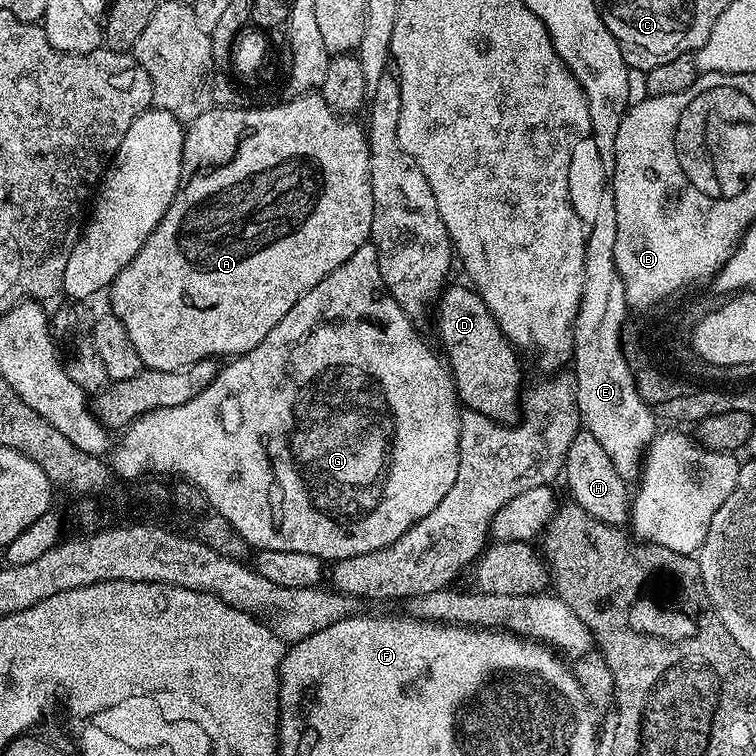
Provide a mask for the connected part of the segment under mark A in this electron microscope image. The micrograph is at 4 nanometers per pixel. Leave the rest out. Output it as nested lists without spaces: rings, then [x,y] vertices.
[[[319,91],[307,92],[305,96],[294,96],[283,102],[267,106],[240,106],[244,108],[228,108],[229,106],[213,106],[198,118],[194,118],[184,133],[184,149],[182,150],[182,174],[180,188],[176,197],[170,202],[166,214],[158,222],[156,229],[146,238],[142,250],[134,254],[134,258],[114,278],[107,289],[106,297],[112,303],[111,315],[118,317],[122,326],[126,326],[126,334],[130,334],[130,342],[134,342],[134,350],[138,350],[138,358],[145,368],[154,370],[174,370],[189,368],[194,362],[208,360],[219,356],[235,358],[254,350],[286,314],[290,314],[290,306],[309,292],[330,270],[342,266],[354,250],[369,243],[374,222],[374,194],[370,182],[370,162],[368,161],[368,138],[363,127],[360,128],[352,118],[341,118],[321,98]]]

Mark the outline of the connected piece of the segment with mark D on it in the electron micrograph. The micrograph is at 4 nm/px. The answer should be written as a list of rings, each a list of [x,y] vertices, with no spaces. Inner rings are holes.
[[[449,283],[445,287],[444,291],[440,293],[438,299],[435,301],[434,309],[436,308],[436,332],[440,335],[440,344],[444,347],[442,351],[443,359],[446,361],[446,367],[451,375],[452,383],[456,385],[456,394],[459,403],[463,405],[469,412],[481,412],[489,416],[491,420],[499,420],[502,424],[513,423],[517,419],[518,409],[522,404],[522,387],[520,388],[520,364],[516,361],[516,355],[518,355],[517,349],[508,340],[506,336],[502,334],[502,330],[498,326],[498,322],[490,314],[490,310],[486,306],[486,302],[482,302],[482,298],[477,294],[476,289],[471,286],[465,286],[463,288],[460,284]]]

